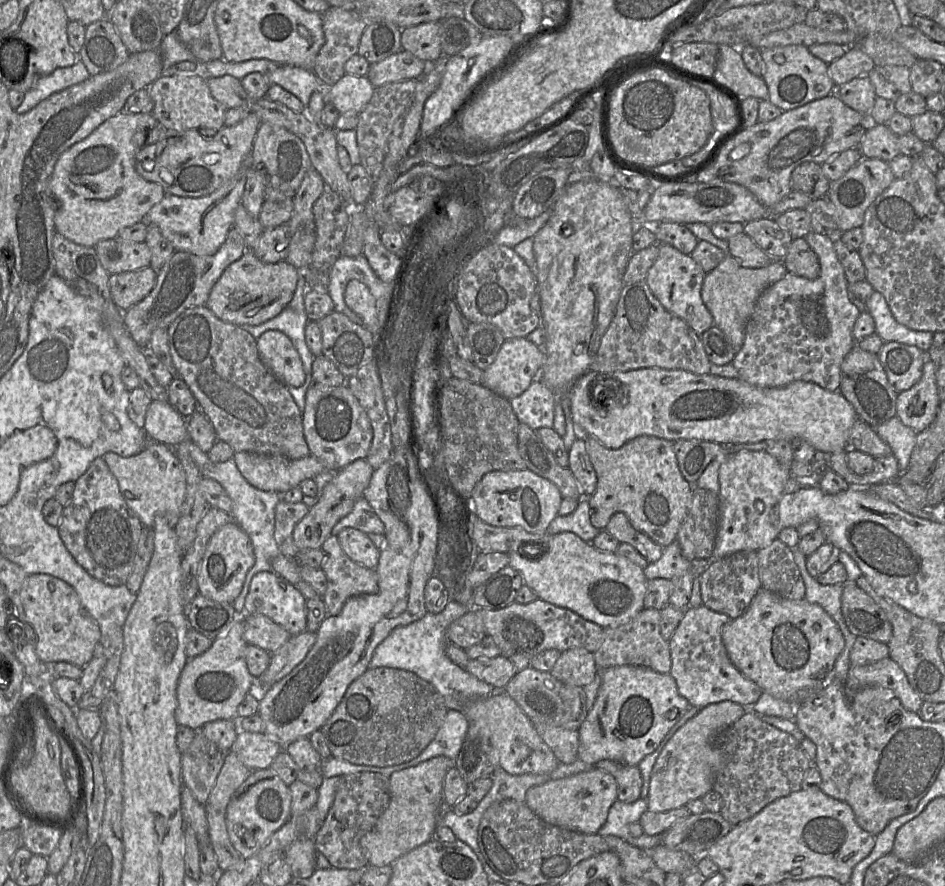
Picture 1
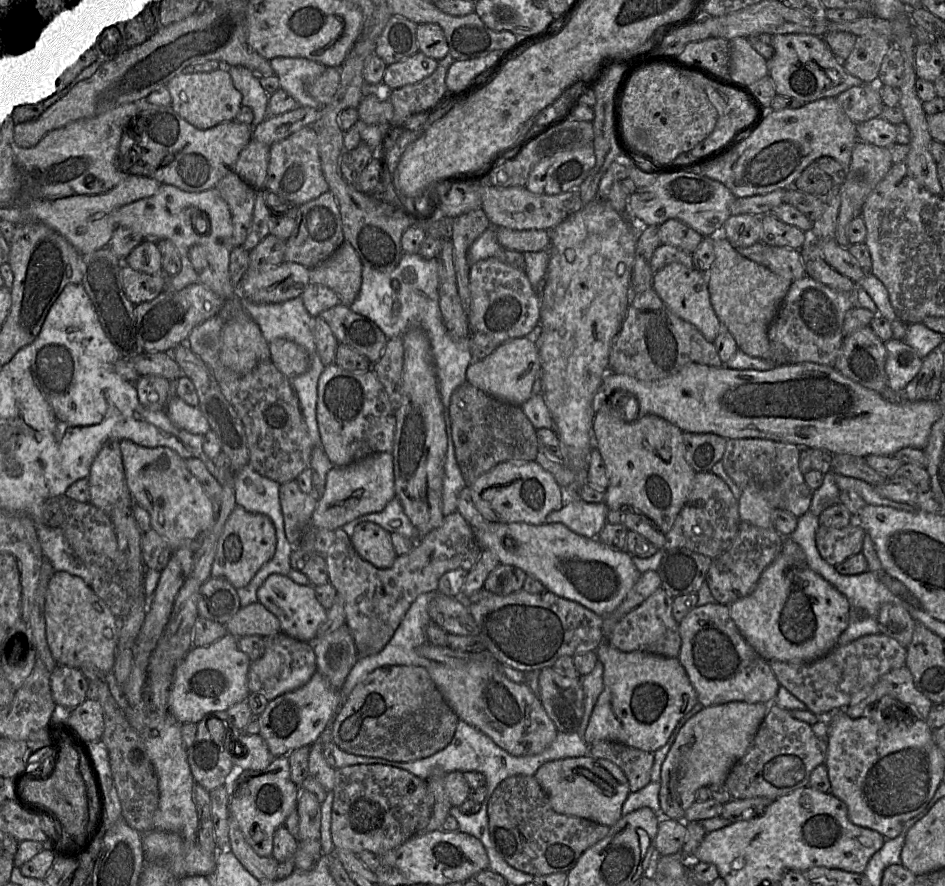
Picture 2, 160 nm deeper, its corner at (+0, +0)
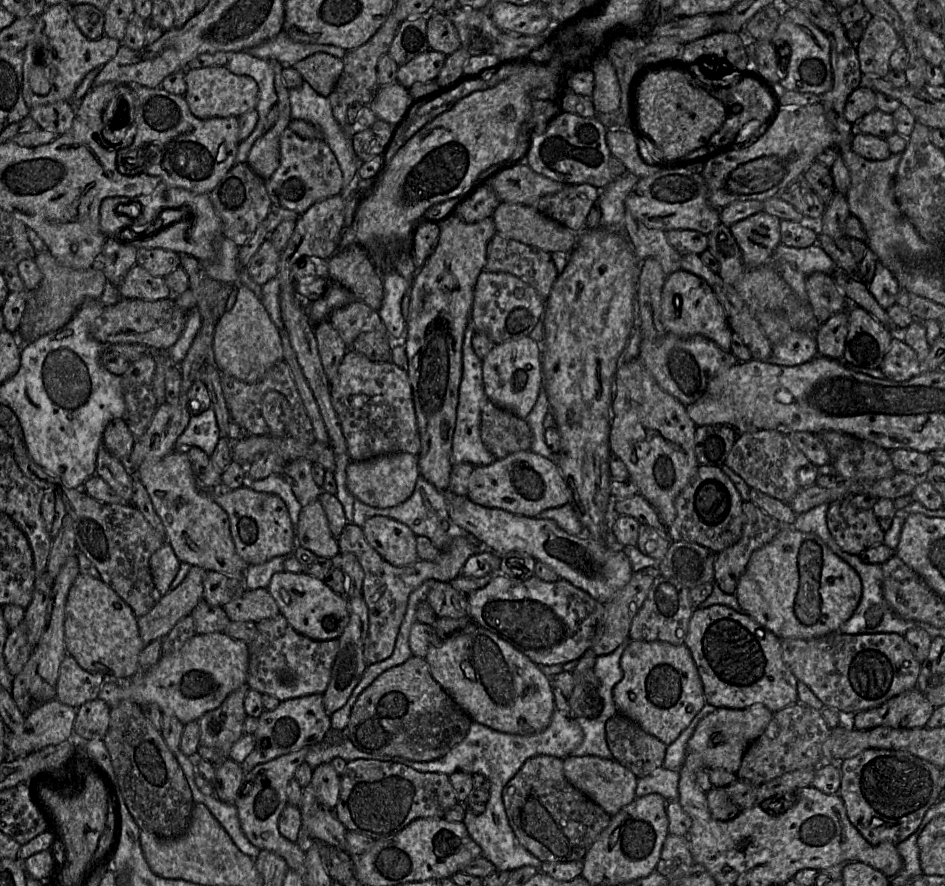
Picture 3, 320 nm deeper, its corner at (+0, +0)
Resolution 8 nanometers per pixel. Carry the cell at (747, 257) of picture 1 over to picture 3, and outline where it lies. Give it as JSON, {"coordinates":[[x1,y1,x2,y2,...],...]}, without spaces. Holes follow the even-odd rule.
{"coordinates":[[814,272,809,275,806,279,806,291,814,315,821,324,850,306,831,274]]}

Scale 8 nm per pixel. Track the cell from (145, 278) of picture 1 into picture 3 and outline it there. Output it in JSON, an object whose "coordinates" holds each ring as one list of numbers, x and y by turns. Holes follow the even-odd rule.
{"coordinates":[[134,265,124,276,118,287,122,299,162,300,172,296,165,278,154,277,146,269]]}

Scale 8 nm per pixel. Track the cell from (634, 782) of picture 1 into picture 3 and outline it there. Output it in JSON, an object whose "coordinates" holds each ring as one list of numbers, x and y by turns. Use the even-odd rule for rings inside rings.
{"coordinates":[[617,712,606,722,605,736,613,760,630,770,637,779,663,766,667,746,625,715]]}

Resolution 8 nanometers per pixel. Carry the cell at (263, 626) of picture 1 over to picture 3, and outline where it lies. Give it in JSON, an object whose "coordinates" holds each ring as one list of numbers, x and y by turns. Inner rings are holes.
{"coordinates":[[267,588,245,590,242,596,227,603,223,608,231,622,258,623,279,614,278,605]]}

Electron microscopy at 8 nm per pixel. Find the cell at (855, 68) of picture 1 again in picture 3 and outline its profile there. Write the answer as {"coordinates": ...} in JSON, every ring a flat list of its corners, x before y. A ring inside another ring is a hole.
{"coordinates":[[867,17,862,37,855,45,862,75,886,77,889,59,900,44,900,36,891,24,879,17]]}

